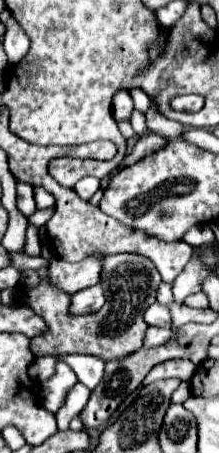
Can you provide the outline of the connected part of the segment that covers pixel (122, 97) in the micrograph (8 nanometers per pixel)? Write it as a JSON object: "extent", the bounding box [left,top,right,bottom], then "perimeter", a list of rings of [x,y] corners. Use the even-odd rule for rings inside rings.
{"extent":[114,91,134,121],"perimeter":[[[128,91],[116,93],[116,97],[114,97],[114,119],[116,121],[128,121],[132,111],[134,111],[134,105],[132,105],[130,93]]]}

